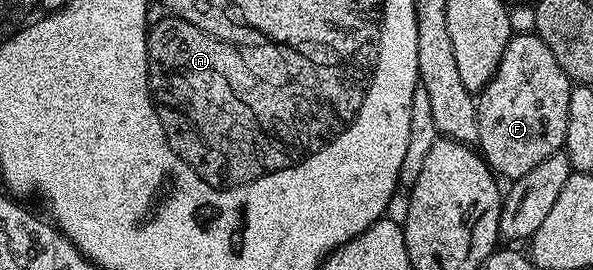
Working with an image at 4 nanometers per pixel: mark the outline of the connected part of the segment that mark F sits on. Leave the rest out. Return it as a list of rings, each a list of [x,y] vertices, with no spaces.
[[[533,33],[515,34],[504,49],[504,57],[500,57],[500,65],[492,77],[492,81],[477,96],[478,108],[478,142],[480,154],[490,166],[495,176],[506,181],[524,177],[536,165],[540,165],[557,151],[563,150],[568,129],[568,97],[572,80],[560,69],[556,57],[552,57],[552,49],[544,45],[540,36]]]

